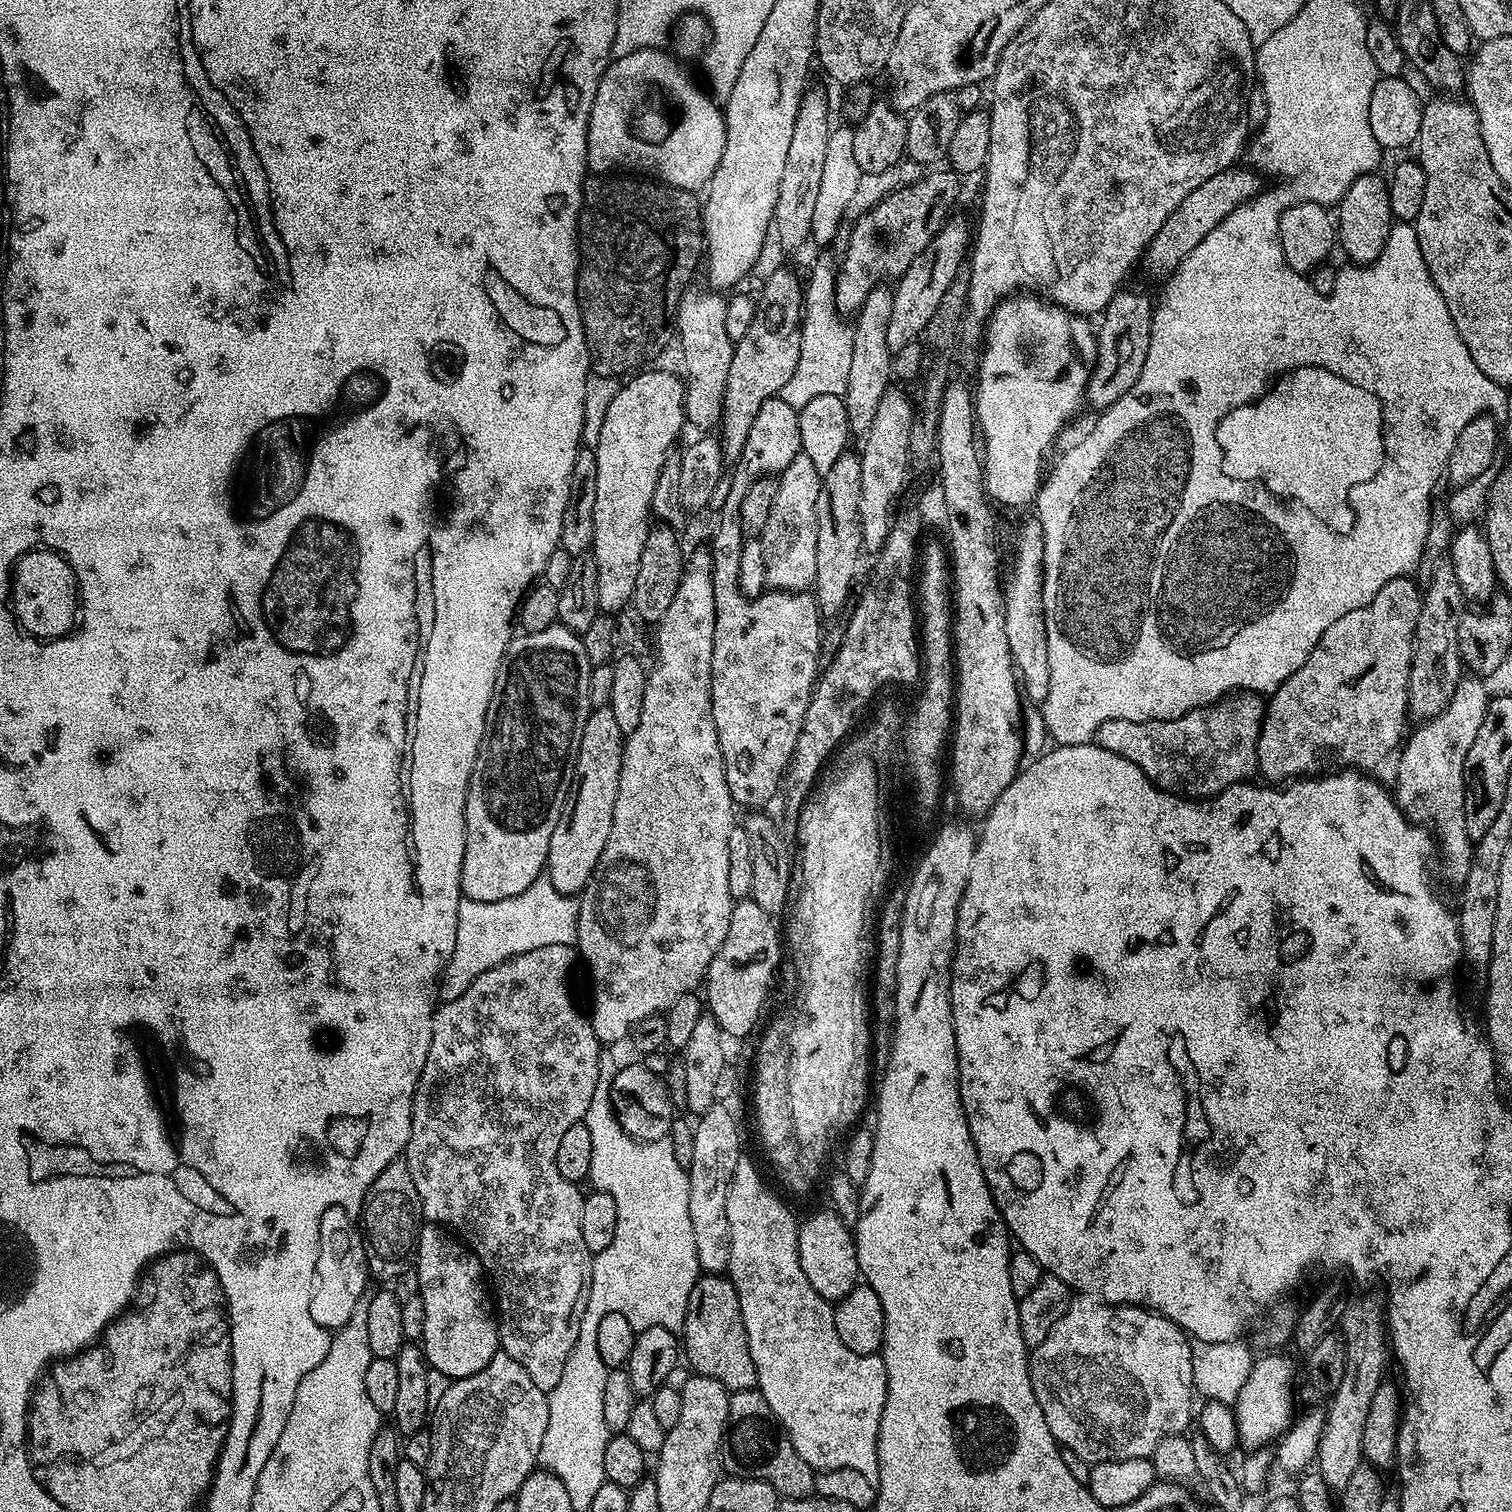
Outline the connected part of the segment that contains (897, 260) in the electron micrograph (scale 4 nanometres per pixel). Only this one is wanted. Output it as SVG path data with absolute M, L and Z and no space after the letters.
M932 170L929 176L924 176L921 180L916 180L913 184L905 183L903 186L896 189L895 192L892 192L888 195L888 197L882 202L878 202L872 208L871 212L863 212L861 216L855 217L851 221L852 229L848 232L848 245L844 248L844 261L839 261L838 271L836 273L836 308L840 312L840 315L848 318L853 314L860 311L860 307L862 306L862 302L866 302L866 294L870 294L870 290L874 290L880 285L885 283L884 280L887 276L892 276L891 278L899 277L902 273L904 273L907 268L910 266L910 262L914 262L914 258L918 258L918 254L922 254L922 250L926 250L926 246L930 246L930 242L938 233L940 233L941 228L944 226L944 221L949 219L952 207L956 204L956 199L960 196L960 183L962 183L961 177L957 175L957 173L951 170L943 170L944 172L936 172L940 170Z

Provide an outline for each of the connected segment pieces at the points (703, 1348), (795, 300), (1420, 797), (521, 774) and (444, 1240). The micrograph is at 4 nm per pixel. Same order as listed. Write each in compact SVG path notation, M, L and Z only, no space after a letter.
M701 1274L694 1282L682 1329L682 1352L688 1368L695 1375L722 1382L729 1393L756 1388L756 1367L754 1358L750 1358L750 1342L742 1322L738 1290L727 1275Z
M776 268L764 280L764 289L756 296L756 309L754 310L754 322L750 325L750 334L746 338L735 341L730 358L730 374L726 374L726 394L722 402L722 414L718 425L718 439L721 446L721 454L725 461L735 462L739 460L742 450L746 446L746 438L750 434L750 426L762 407L771 396L779 396L782 386L790 382L794 375L794 366L798 366L798 354L802 346L802 334L800 322L804 307L804 289L802 280L795 276L788 268Z
M1464 678L1457 684L1450 702L1438 713L1423 721L1403 741L1399 749L1400 761L1396 764L1396 788L1394 795L1396 805L1404 811L1404 815L1412 821L1413 825L1423 826L1432 833L1438 841L1438 856L1444 859L1444 876L1455 886L1463 886L1466 882L1466 874L1470 874L1470 862L1472 861L1472 849L1474 841L1466 834L1466 790L1464 785L1466 777L1466 754L1470 754L1470 746L1474 746L1474 737L1482 726L1482 718L1486 718L1490 691L1483 679Z
M559 622L550 625L546 630L517 635L508 645L500 663L498 678L494 682L494 694L490 698L490 706L484 719L484 737L476 755L466 794L466 850L462 858L460 891L467 899L478 902L498 902L502 898L514 898L514 894L522 894L522 890L526 890L526 886L530 886L530 882L534 882L534 878L538 878L545 871L550 850L550 834L554 834L554 826L558 826L558 818L564 809L568 791L573 786L576 759L582 742L582 730L586 726L588 713L593 707L590 698L590 674L593 667L590 658L586 658L583 639Z
M428 1222L419 1229L414 1253L414 1267L420 1283L418 1294L422 1298L422 1306L426 1306L426 1326L422 1347L429 1369L441 1371L452 1380L461 1380L470 1374L478 1374L478 1370L485 1368L490 1358L494 1358L494 1354L501 1351L498 1316L494 1311L489 1289L486 1287L486 1273L480 1265L479 1258L451 1231Z

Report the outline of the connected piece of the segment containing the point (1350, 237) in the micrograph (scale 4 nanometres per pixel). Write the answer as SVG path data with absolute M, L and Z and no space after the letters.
M1368 172L1355 180L1350 190L1346 190L1346 194L1340 199L1334 219L1339 247L1344 247L1345 254L1352 259L1349 261L1356 266L1372 264L1388 245L1388 235L1394 227L1387 179L1376 172Z

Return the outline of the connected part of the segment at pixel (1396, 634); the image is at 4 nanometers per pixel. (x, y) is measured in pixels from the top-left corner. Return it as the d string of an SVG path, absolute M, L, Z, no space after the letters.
M1399 576L1390 582L1386 582L1386 586L1382 586L1382 590L1378 590L1378 594L1374 594L1370 603L1358 610L1350 610L1346 614L1342 614L1342 618L1338 618L1338 622L1330 625L1322 634L1322 638L1318 638L1314 650L1310 650L1306 662L1302 662L1302 666L1298 666L1298 670L1294 670L1294 674L1290 674L1290 678L1286 678L1286 682L1282 682L1282 686L1278 686L1275 692L1271 693L1264 711L1264 722L1260 727L1258 750L1256 751L1256 767L1259 775L1261 777L1264 775L1268 779L1265 781L1269 785L1280 786L1297 778L1324 774L1329 770L1339 768L1344 770L1372 770L1368 768L1382 763L1392 751L1393 755L1401 747L1402 737L1405 735L1404 723L1410 720L1408 683L1410 682L1410 666L1412 665L1412 641L1416 638L1416 623L1420 613L1421 599L1421 589L1419 587L1416 589L1415 582L1408 576Z

